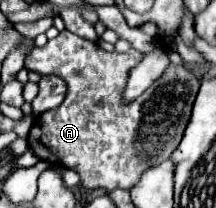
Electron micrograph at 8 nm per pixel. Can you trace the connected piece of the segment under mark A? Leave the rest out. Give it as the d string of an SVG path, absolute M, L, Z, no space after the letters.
M69 30L59 32L57 38L49 40L43 48L33 48L33 52L27 58L27 70L35 70L39 74L55 74L67 82L67 94L65 100L53 108L37 116L31 132L29 132L29 148L41 158L57 166L65 166L75 170L81 176L81 184L85 188L131 188L135 182L139 182L143 170L147 166L155 166L155 162L167 160L175 148L179 146L185 126L191 118L193 100L199 90L199 80L195 74L181 66L181 64L169 64L169 68L135 100L125 102L123 92L129 80L131 68L135 68L143 60L143 54L139 50L129 50L127 54L117 52L105 52L97 44L83 40Z

